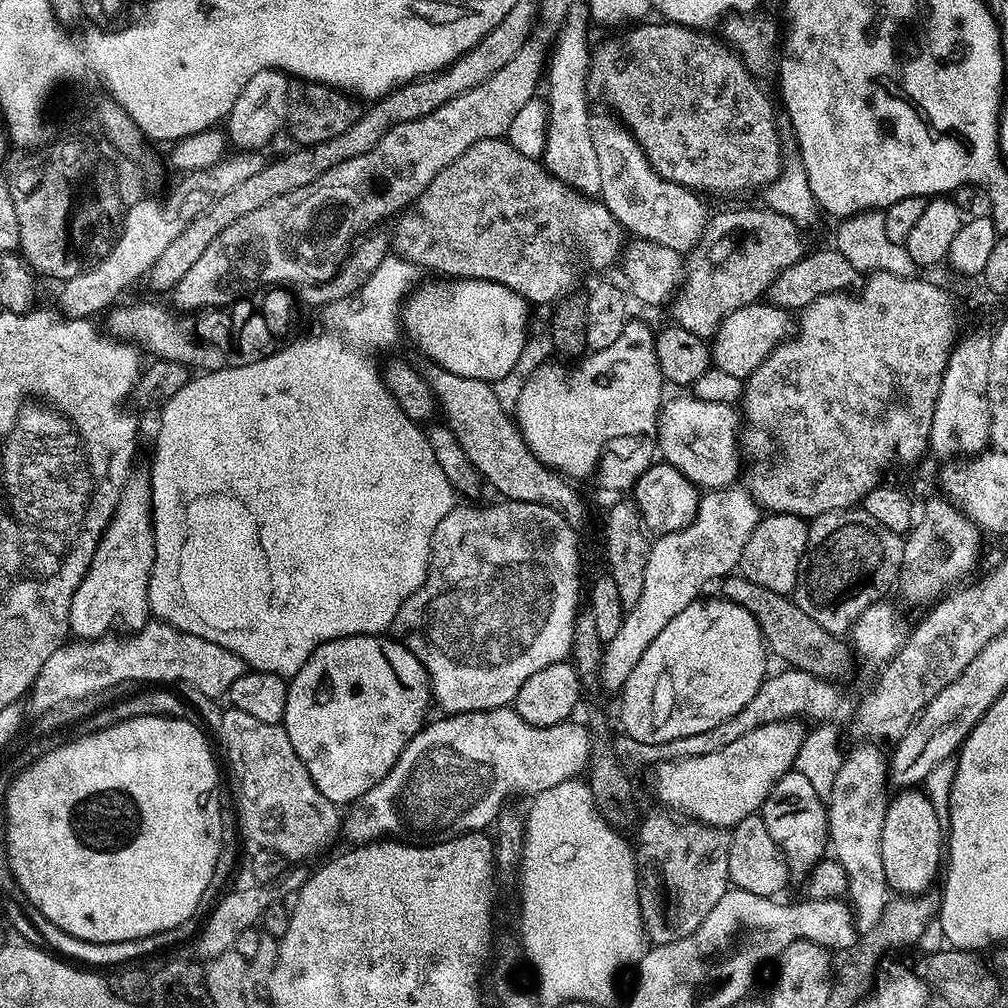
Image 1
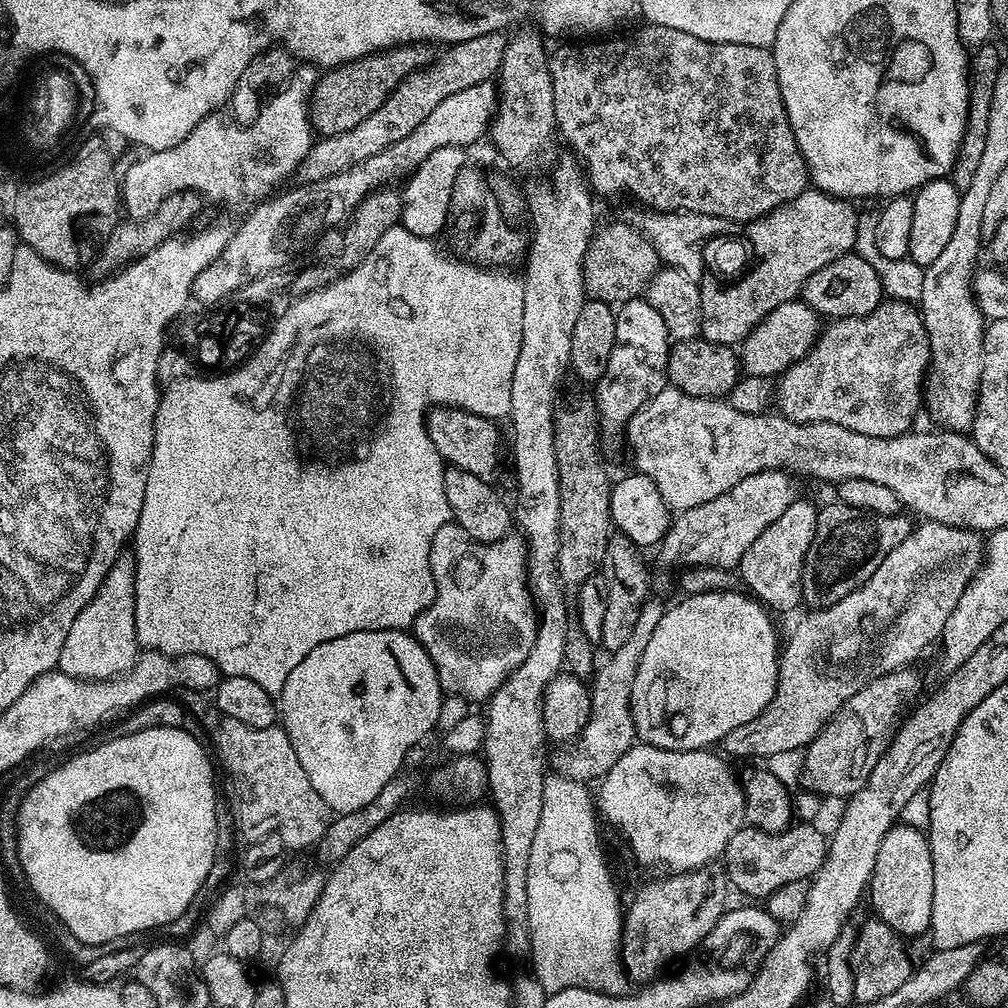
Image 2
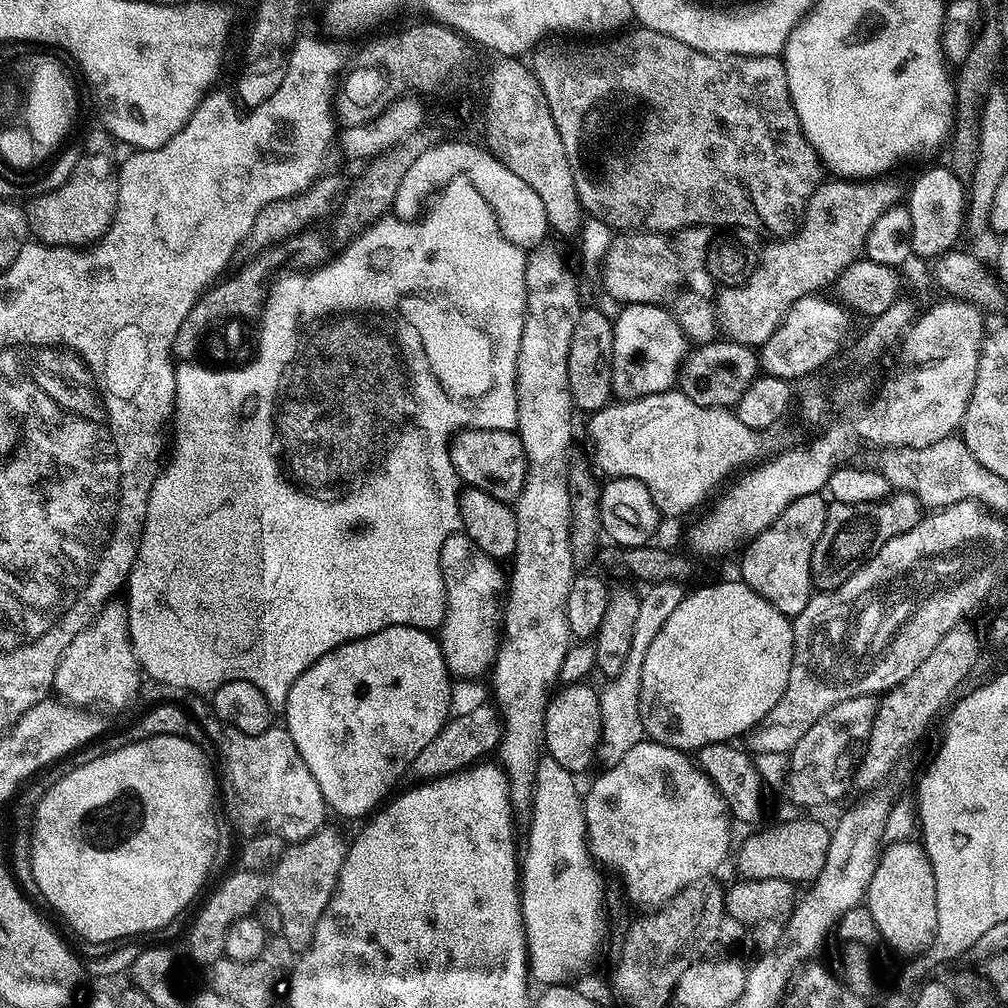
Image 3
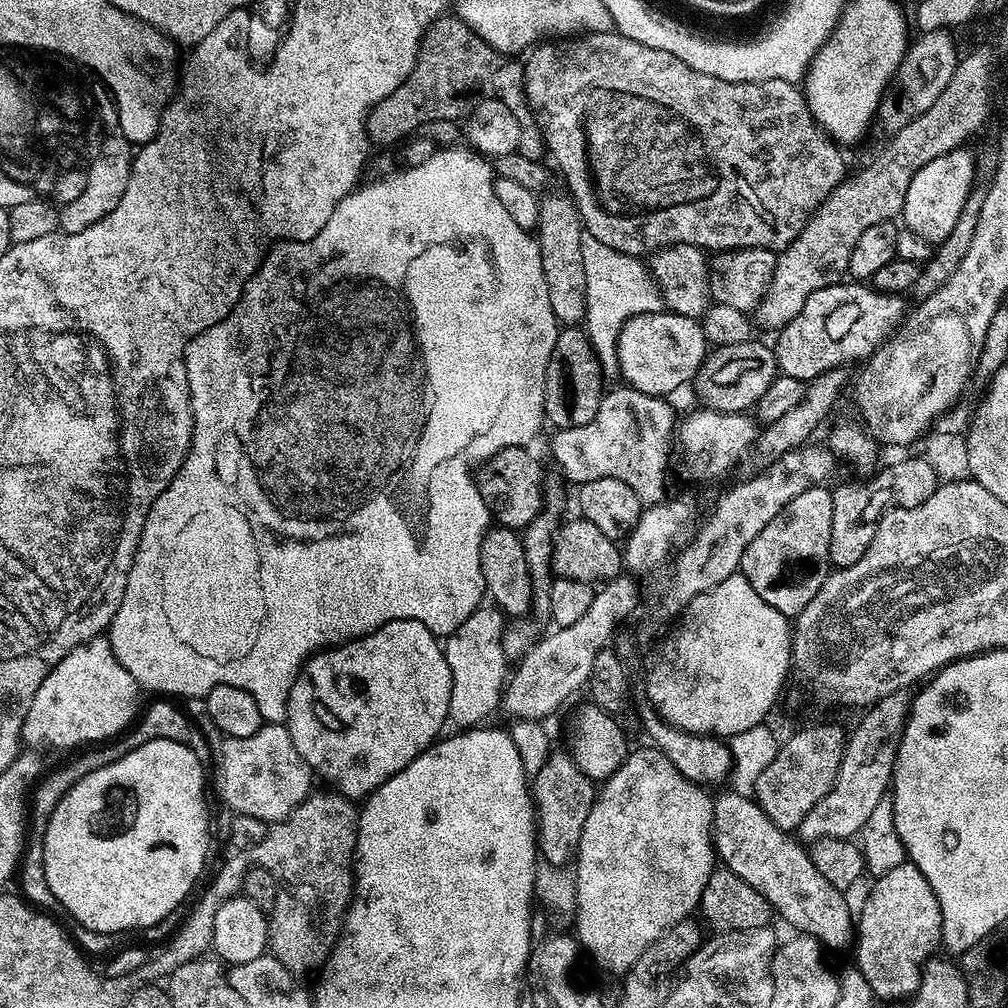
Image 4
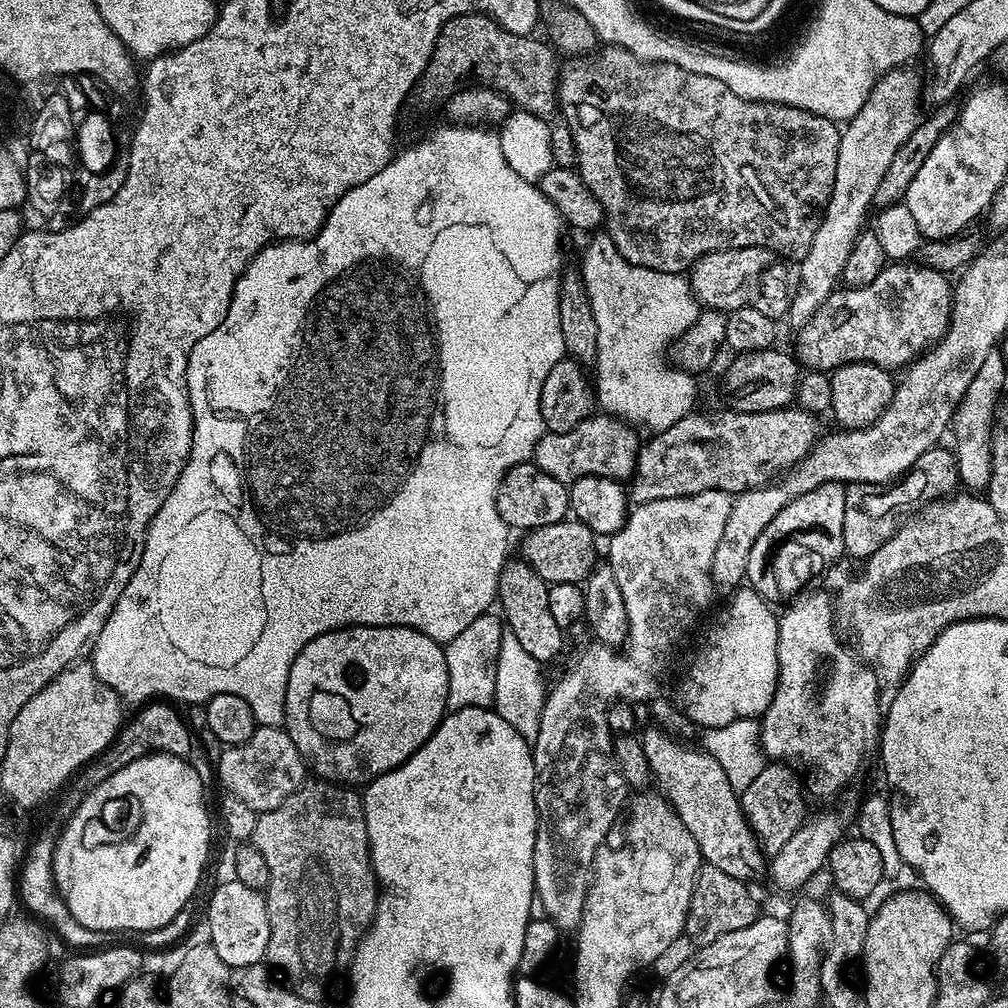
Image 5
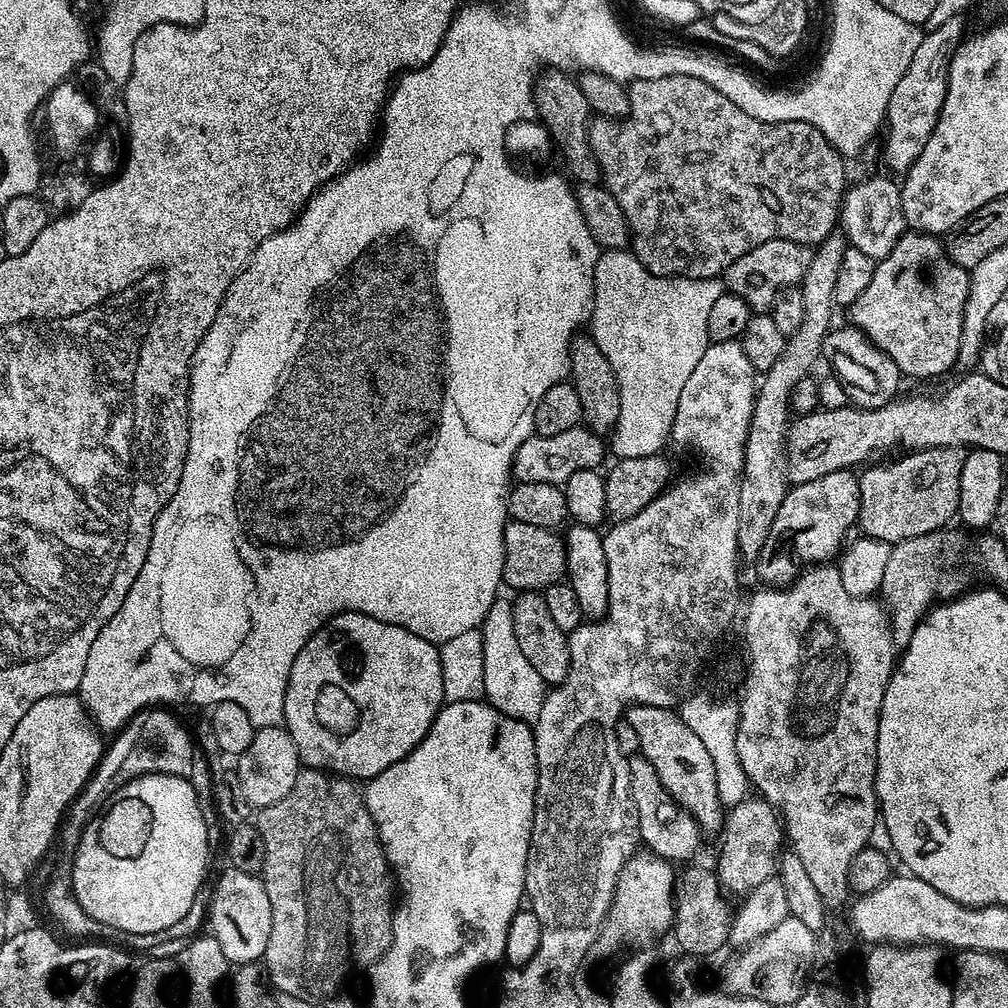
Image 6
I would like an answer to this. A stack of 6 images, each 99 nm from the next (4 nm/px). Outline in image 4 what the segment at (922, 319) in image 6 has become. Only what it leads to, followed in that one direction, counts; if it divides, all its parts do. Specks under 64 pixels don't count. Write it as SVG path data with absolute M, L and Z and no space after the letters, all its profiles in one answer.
M841 282L814 290L806 298L806 306L798 310L798 318L779 329L780 337L774 343L777 369L790 378L809 382L823 372L852 366L855 360L868 360L904 323L904 300L903 295L879 292L864 282Z

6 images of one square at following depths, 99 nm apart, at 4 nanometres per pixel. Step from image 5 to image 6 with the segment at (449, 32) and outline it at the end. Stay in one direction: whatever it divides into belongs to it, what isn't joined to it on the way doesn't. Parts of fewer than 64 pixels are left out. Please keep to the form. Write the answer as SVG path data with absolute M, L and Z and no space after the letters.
M548 70L537 79L534 91L539 119L548 129L551 143L556 148L560 147L560 152L564 155L564 164L568 167L567 175L581 184L599 185L602 180L600 167L588 141L590 109L577 81L567 72Z

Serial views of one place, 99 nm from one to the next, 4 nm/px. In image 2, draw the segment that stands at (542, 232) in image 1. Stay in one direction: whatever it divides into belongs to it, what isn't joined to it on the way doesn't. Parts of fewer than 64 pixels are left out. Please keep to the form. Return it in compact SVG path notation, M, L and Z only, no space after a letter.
M467 166L461 170L457 176L457 181L454 182L452 205L454 214L460 218L464 218L464 224L456 232L456 248L455 251L459 253L463 259L467 260L470 264L478 264L489 270L500 270L505 266L512 266L508 264L518 265L525 259L526 256L526 236L520 232L515 232L511 228L513 226L506 219L505 215L500 211L500 205L494 195L493 189L488 188L488 184L484 181L485 174L479 167Z

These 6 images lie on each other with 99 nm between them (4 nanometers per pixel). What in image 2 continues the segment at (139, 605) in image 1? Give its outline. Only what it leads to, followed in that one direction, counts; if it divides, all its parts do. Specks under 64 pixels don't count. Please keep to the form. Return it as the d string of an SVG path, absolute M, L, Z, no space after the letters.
M122 554L106 574L98 594L74 618L70 634L62 646L59 671L76 680L99 682L123 676L136 663L136 561L131 555Z

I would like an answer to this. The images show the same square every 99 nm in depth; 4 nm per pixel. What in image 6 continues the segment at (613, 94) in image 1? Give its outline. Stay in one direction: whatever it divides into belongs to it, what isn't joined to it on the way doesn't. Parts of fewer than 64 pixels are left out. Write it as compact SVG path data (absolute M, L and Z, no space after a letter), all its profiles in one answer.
M667 76L666 78L650 78L649 80L633 80L627 85L629 96L629 114L623 119L596 118L589 123L588 141L595 156L602 184L617 199L622 214L628 223L630 233L630 251L638 262L658 276L684 276L686 279L710 279L723 277L724 272L742 254L754 250L754 246L762 246L762 242L771 240L789 240L809 246L818 246L826 237L833 235L840 219L840 205L844 202L846 183L844 184L845 157L814 126L806 122L782 122L767 124L752 118L745 110L738 110L726 94L718 94L714 86L702 82L702 78L686 78L685 76Z

